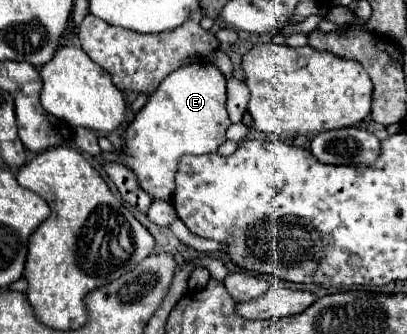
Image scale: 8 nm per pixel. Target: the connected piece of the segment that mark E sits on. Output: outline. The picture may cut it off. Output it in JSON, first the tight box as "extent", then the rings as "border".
{"extent":[122,64,230,200],"border":[[[190,64],[172,72],[156,92],[148,98],[146,106],[136,114],[132,124],[122,132],[124,138],[124,166],[134,172],[138,188],[146,192],[152,200],[170,200],[174,192],[174,174],[178,168],[178,160],[184,154],[210,154],[216,152],[218,146],[226,142],[226,128],[230,126],[230,118],[226,114],[226,78],[214,64]]]}

